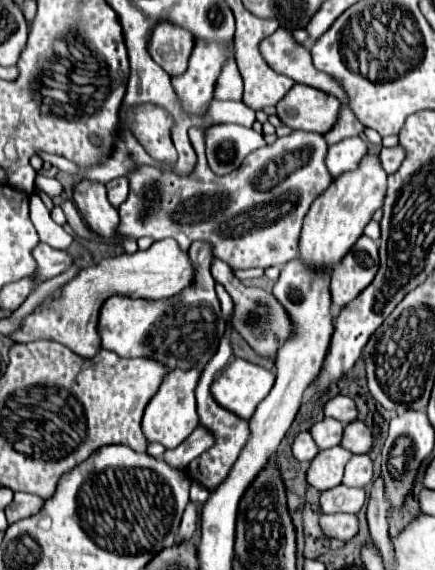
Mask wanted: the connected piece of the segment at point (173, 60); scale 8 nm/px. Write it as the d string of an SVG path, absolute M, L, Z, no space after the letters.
M166 20L158 22L148 36L148 52L152 60L170 76L178 76L188 70L192 48L194 36L190 36L188 30L178 28Z

